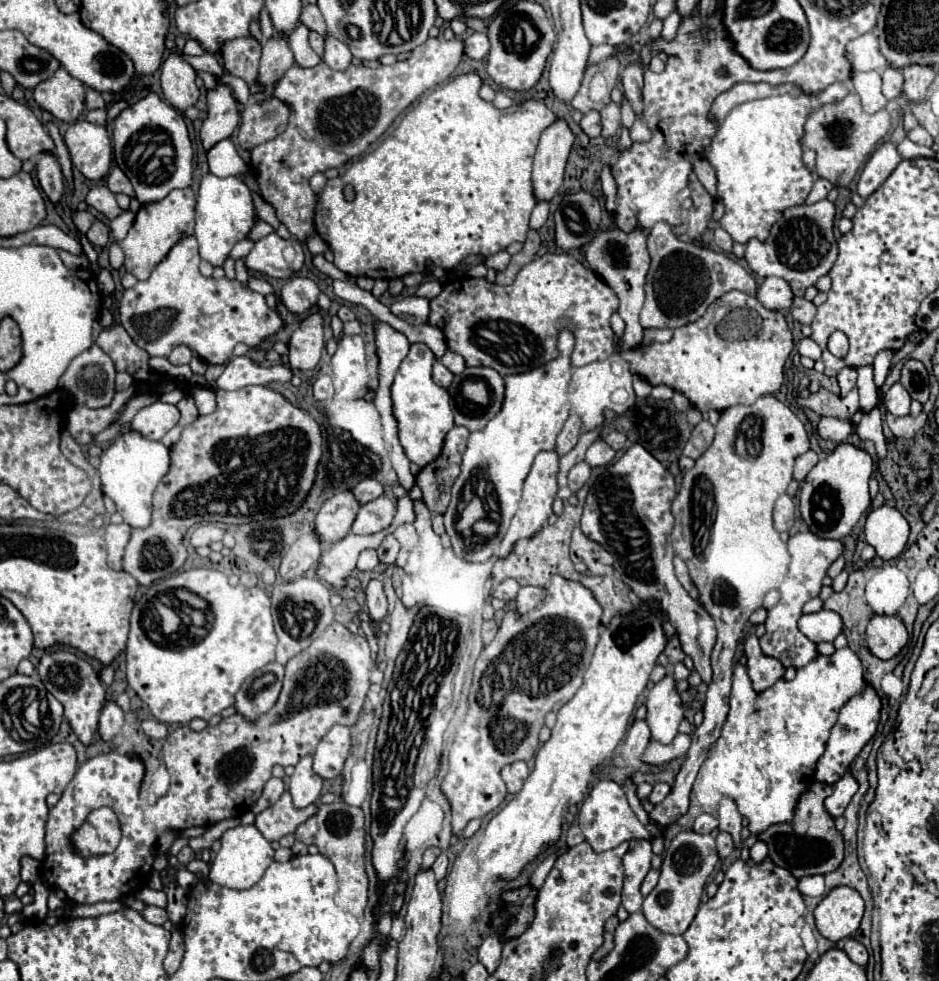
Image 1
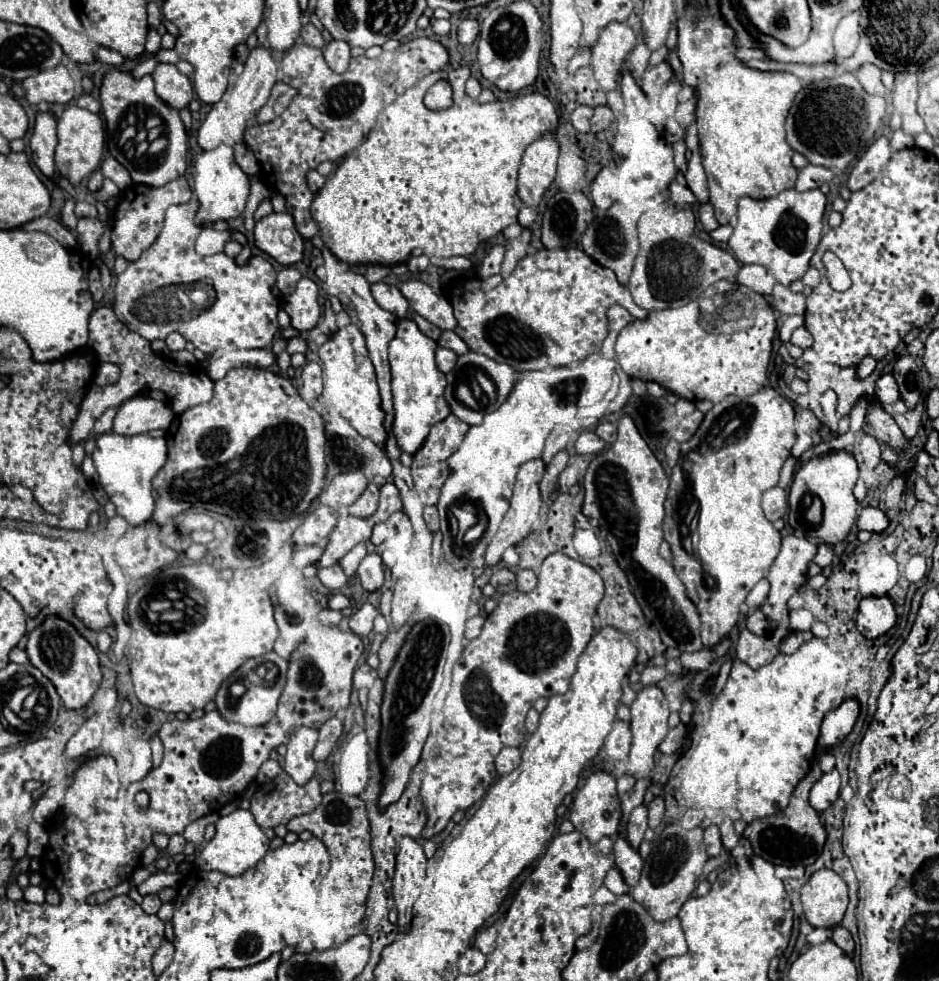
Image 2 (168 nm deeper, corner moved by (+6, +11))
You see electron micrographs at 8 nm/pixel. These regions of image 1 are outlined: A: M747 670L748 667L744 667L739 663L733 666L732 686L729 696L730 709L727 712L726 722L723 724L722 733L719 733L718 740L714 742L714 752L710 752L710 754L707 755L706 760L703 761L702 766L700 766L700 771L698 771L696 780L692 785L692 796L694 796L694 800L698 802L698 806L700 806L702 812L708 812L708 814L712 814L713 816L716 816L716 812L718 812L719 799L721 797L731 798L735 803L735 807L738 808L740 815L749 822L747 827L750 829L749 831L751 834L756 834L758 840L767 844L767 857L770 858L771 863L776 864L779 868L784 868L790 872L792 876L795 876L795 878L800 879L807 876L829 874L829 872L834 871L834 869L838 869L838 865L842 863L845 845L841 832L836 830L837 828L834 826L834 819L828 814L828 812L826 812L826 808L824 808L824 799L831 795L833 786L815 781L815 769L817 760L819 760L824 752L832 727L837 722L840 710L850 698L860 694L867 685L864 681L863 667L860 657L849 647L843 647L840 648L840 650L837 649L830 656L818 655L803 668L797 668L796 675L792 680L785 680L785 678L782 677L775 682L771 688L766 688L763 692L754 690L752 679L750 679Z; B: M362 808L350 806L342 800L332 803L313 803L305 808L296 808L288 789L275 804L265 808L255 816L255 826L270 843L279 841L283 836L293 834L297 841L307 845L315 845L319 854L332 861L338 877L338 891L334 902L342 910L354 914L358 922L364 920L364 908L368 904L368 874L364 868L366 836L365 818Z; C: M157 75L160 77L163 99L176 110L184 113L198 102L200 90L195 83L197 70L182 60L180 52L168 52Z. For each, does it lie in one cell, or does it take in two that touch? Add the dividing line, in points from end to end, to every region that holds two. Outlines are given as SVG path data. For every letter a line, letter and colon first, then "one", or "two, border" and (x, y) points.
A: two, border (815, 781), (799, 796), (789, 820), (774, 823), (756, 834)
B: two, border (317, 803), (317, 810), (293, 834)
C: one

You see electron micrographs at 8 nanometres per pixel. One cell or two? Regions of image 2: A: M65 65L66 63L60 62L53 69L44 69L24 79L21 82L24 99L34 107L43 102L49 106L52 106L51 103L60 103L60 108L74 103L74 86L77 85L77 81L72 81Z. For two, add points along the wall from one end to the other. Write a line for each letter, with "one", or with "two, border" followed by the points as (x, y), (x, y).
A: one

